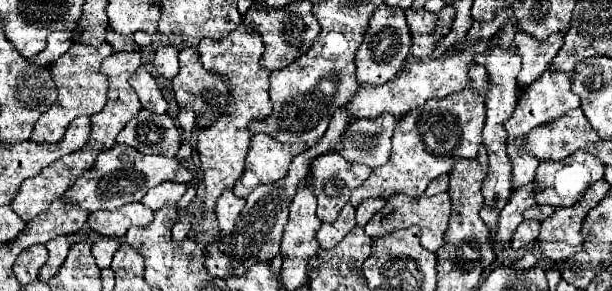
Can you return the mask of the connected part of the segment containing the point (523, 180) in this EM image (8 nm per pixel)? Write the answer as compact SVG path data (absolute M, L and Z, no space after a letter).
M509 146L507 154L509 154L511 166L513 166L513 182L511 182L513 190L517 190L519 186L531 184L535 178L535 170L537 170L539 160L535 156L527 154L525 150L519 150L517 146Z

